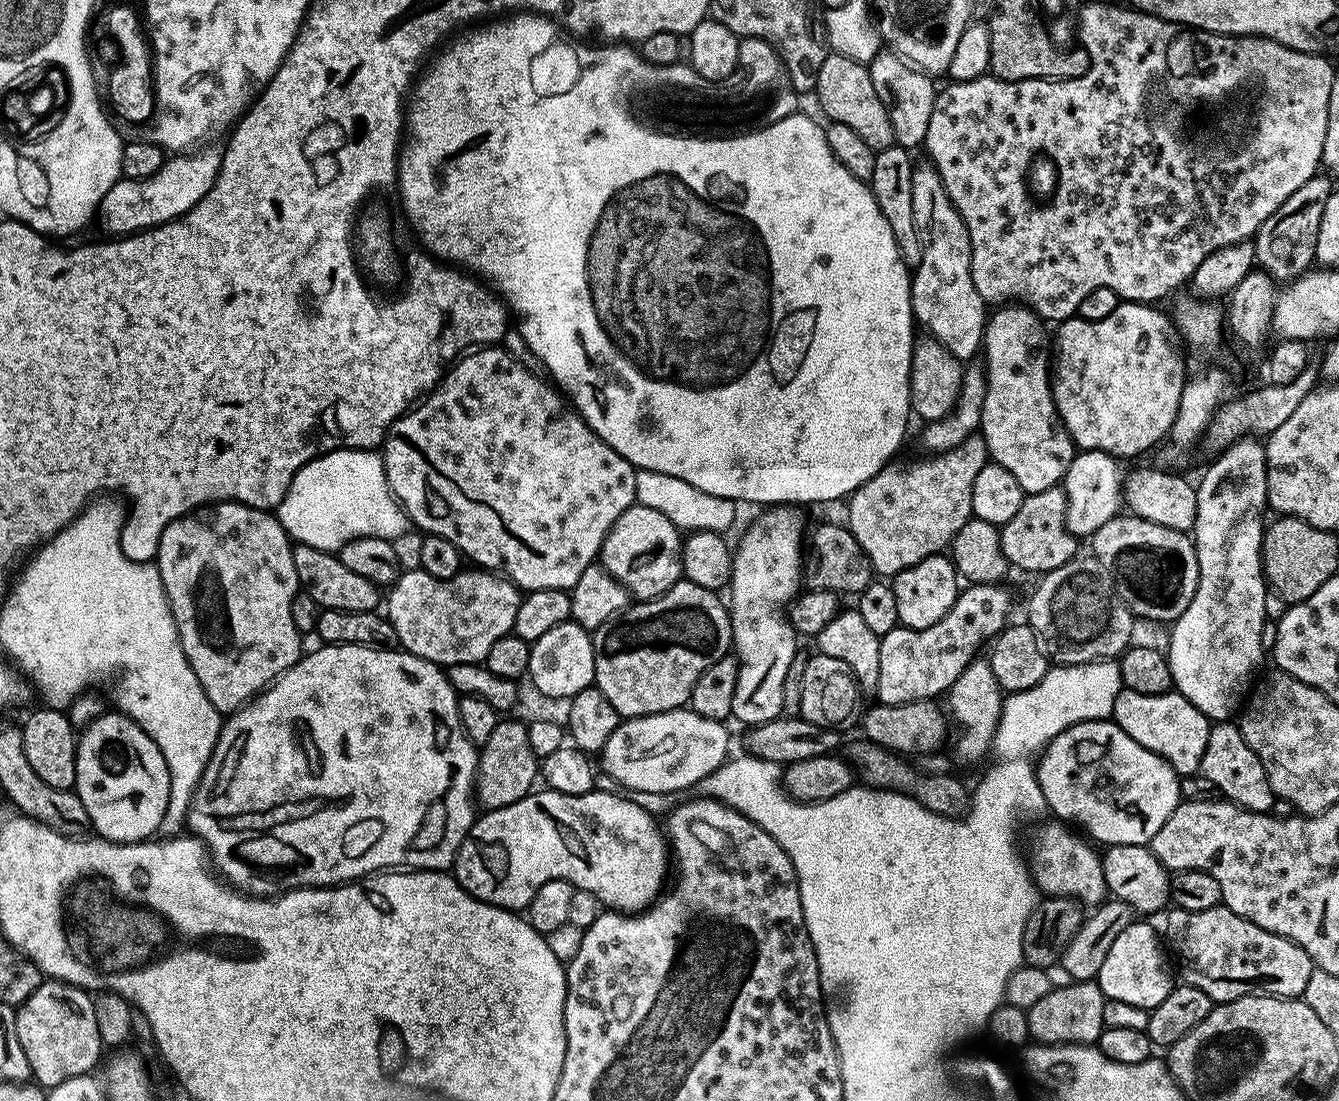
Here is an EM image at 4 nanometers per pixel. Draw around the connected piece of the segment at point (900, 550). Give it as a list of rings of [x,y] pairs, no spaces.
[[[977,434],[966,438],[957,448],[948,452],[929,455],[928,460],[920,460],[917,464],[908,464],[905,468],[889,466],[883,468],[874,478],[870,478],[857,491],[852,493],[848,504],[848,520],[846,526],[858,538],[858,546],[870,558],[873,573],[884,578],[894,578],[902,570],[922,562],[922,558],[943,553],[951,545],[952,540],[962,530],[962,526],[972,515],[972,491],[974,478],[978,478],[978,470],[989,463],[988,447],[984,445],[984,437]]]

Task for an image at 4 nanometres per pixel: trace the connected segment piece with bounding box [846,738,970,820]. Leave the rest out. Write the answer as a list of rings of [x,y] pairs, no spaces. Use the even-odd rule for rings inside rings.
[[[857,739],[857,744],[852,744],[846,751],[846,759],[852,765],[855,775],[860,776],[865,785],[870,788],[890,788],[893,790],[908,790],[910,795],[917,800],[922,806],[926,806],[926,810],[930,810],[939,816],[945,816],[951,820],[958,820],[968,815],[970,807],[970,788],[963,784],[956,776],[920,776],[916,780],[916,772],[907,764],[907,759],[901,758],[895,752],[889,752],[888,749],[880,747],[879,744],[872,744],[869,740]]]

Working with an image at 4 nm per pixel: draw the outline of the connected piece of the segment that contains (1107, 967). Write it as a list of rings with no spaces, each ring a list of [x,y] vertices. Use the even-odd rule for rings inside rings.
[[[1133,922],[1126,926],[1126,930],[1122,930],[1122,934],[1118,934],[1118,938],[1114,938],[1114,946],[1110,946],[1110,954],[1106,954],[1102,962],[1098,983],[1107,999],[1130,1002],[1130,1006],[1150,1010],[1158,1006],[1166,994],[1170,994],[1174,986],[1174,976],[1172,980],[1171,975],[1170,960],[1161,933],[1157,929],[1155,932],[1148,924]]]

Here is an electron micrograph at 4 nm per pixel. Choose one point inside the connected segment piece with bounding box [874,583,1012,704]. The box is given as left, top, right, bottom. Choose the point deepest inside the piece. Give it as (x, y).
(916, 664)

